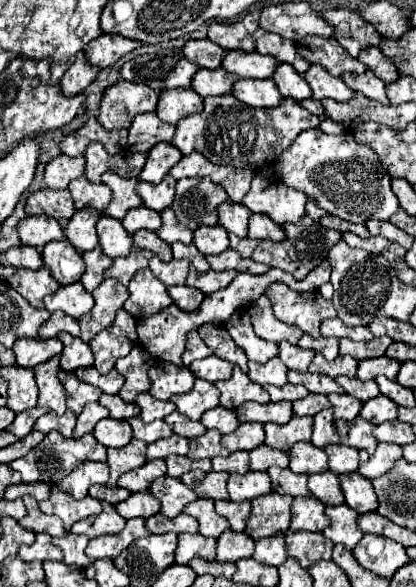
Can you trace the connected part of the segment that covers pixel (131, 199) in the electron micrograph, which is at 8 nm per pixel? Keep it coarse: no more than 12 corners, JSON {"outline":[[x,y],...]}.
{"outline":[[103,174],[103,184],[113,198],[103,214],[123,220],[123,216],[141,206],[137,194],[139,180]]}

